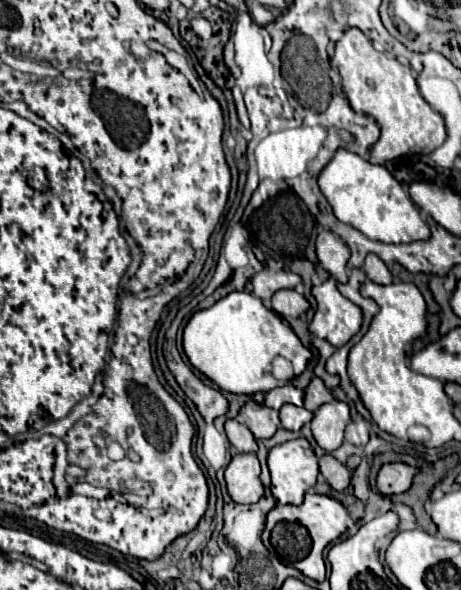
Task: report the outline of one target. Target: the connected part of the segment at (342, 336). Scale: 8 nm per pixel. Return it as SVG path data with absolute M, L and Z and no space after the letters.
M333 278L315 286L313 296L317 300L317 312L309 326L311 334L331 342L335 348L347 344L361 328L361 308L341 296Z

